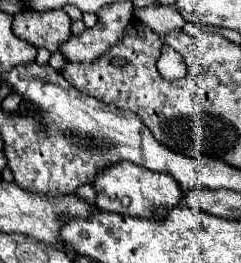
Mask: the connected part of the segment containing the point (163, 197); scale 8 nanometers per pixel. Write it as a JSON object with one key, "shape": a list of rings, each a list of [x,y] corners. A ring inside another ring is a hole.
{"shape":[[[121,162],[121,164],[111,164],[109,168],[103,168],[97,174],[97,180],[93,180],[93,188],[97,192],[95,206],[99,210],[107,212],[119,212],[119,214],[129,214],[129,216],[163,216],[167,208],[173,208],[181,202],[181,190],[179,184],[175,182],[173,176],[169,174],[157,174],[147,168]]]}

